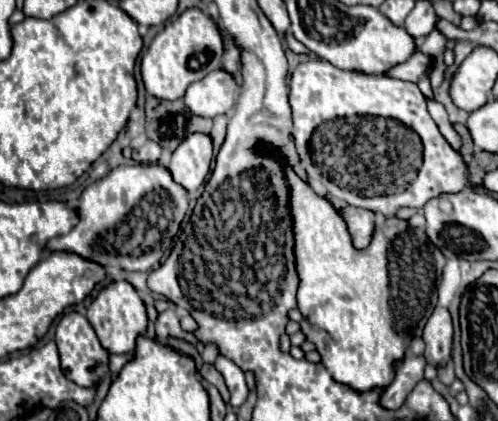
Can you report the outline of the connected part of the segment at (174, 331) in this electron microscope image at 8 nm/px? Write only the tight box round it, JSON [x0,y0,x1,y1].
[156,309,198,345]

